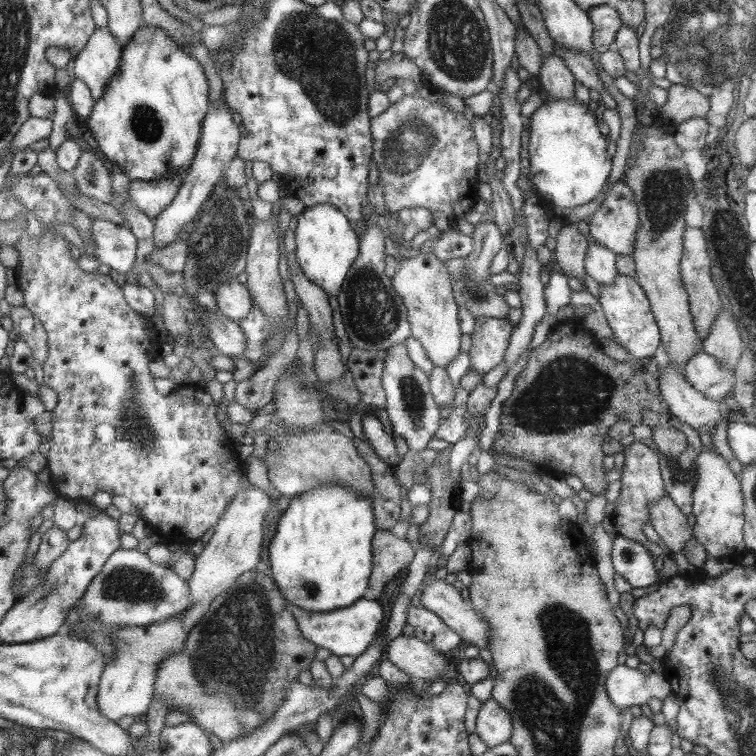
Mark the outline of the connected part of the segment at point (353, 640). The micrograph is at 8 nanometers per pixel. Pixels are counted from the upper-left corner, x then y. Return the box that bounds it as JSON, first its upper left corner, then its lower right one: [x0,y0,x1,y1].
[287,599,384,658]

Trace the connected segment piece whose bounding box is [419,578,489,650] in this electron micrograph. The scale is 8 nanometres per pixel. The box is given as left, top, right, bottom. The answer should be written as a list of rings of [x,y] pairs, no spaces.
[[[432,579],[421,584],[420,602],[422,607],[431,610],[444,624],[461,636],[461,640],[470,642],[479,650],[487,646],[487,622],[481,614],[475,612],[464,590],[457,584],[448,584],[445,580]]]

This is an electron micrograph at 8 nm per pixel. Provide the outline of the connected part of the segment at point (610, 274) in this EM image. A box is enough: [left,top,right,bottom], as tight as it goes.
[586,242,618,286]

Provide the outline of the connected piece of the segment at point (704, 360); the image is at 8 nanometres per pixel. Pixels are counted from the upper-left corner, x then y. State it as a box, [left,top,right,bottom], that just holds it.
[682,352,734,402]

